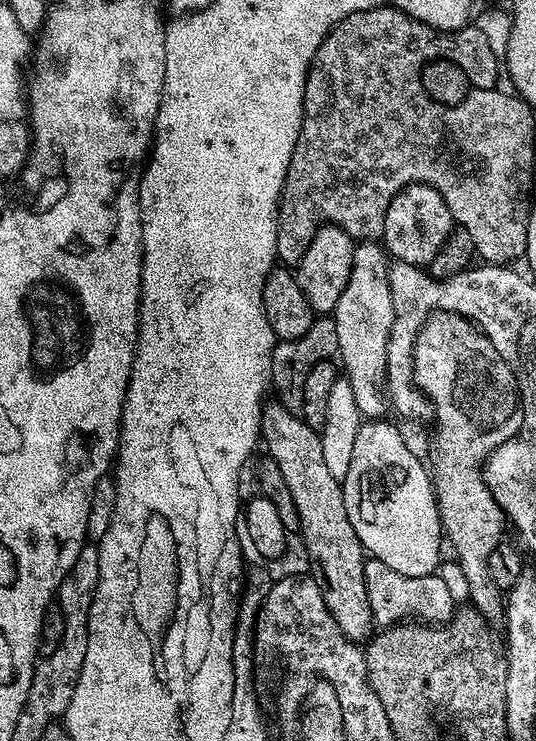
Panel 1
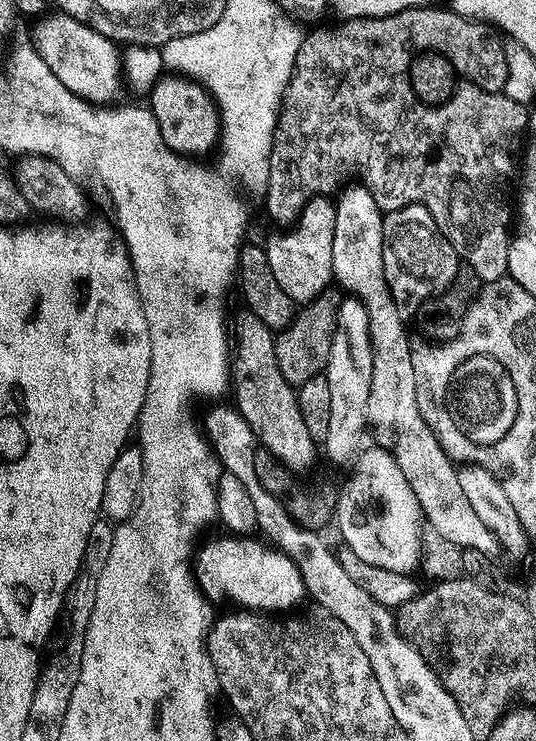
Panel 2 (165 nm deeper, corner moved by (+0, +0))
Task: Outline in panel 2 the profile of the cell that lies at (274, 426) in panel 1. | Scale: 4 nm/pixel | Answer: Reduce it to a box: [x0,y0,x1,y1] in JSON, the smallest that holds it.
[230,310,318,472]

